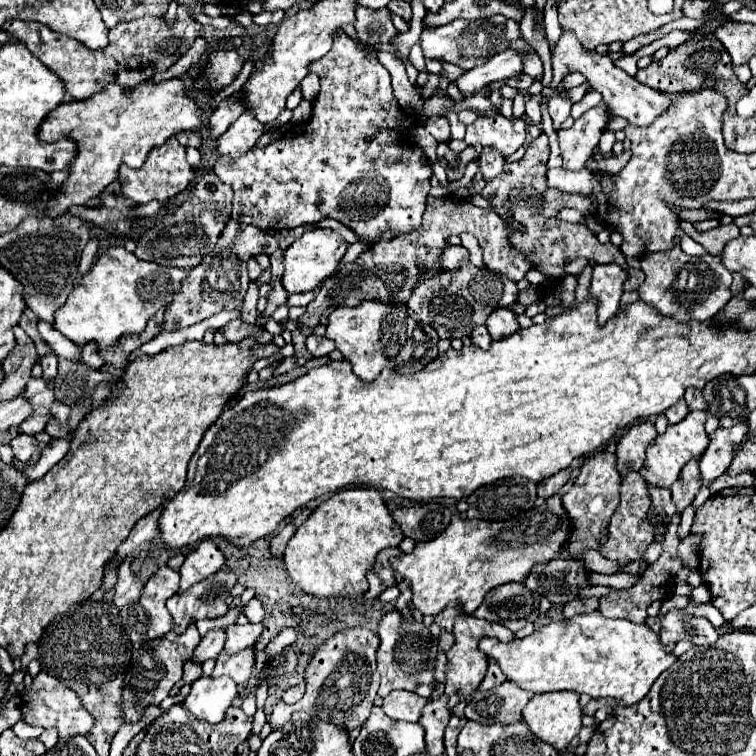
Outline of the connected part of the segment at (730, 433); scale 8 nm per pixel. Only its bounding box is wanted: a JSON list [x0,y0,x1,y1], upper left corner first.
[700,424,748,486]

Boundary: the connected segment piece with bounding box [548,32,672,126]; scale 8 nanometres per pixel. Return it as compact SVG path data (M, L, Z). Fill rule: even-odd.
M562 32L562 36L558 40L558 46L552 50L552 66L554 66L554 76L552 76L552 82L548 84L548 88L556 90L558 84L562 82L564 74L570 74L570 72L578 70L588 78L590 86L604 96L608 112L614 114L614 116L626 118L634 126L650 126L672 104L668 94L662 94L662 92L658 92L654 88L638 84L636 78L628 76L622 68L616 68L612 64L610 56L600 56L596 52L584 50L582 44L578 44L578 40L576 40L576 36L572 32Z

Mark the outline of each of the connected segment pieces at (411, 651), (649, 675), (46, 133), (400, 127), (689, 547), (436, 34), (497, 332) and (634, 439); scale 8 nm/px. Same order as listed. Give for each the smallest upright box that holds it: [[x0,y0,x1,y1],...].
[[376,610,438,698],[478,610,676,706],[40,78,202,218],[214,30,432,242],[678,536,700,570],[420,16,520,70],[486,308,520,340],[616,422,656,476]]

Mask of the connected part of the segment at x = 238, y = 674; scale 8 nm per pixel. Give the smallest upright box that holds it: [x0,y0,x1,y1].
[212,648,254,686]

